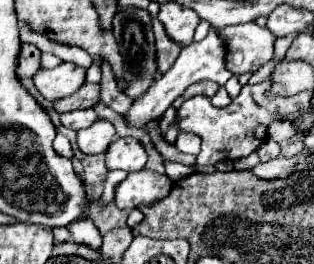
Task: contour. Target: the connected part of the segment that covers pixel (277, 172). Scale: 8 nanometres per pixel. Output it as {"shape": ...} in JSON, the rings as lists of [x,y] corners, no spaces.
{"shape":[[[276,157],[276,159],[268,161],[268,163],[260,163],[254,169],[254,173],[258,177],[264,177],[264,179],[274,179],[274,177],[280,177],[280,175],[288,177],[288,175],[292,175],[296,171],[296,165],[298,165],[298,159],[296,157],[292,157],[292,159]]]}

